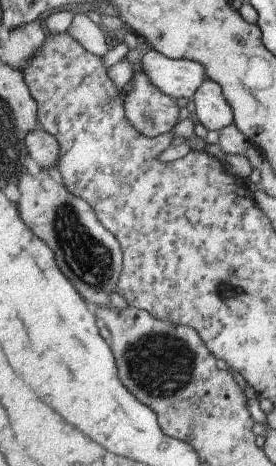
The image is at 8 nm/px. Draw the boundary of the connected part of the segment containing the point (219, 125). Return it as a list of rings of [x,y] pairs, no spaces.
[[[205,79],[192,99],[196,108],[194,119],[208,130],[220,131],[234,122],[233,109],[214,80]]]

